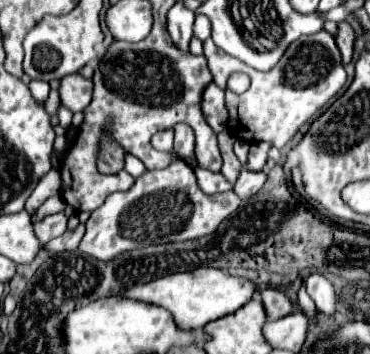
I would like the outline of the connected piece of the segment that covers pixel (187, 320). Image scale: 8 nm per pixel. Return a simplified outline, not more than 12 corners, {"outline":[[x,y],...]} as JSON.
{"outline":[[219,269],[127,289],[181,329],[203,329],[253,299],[257,285]]}

